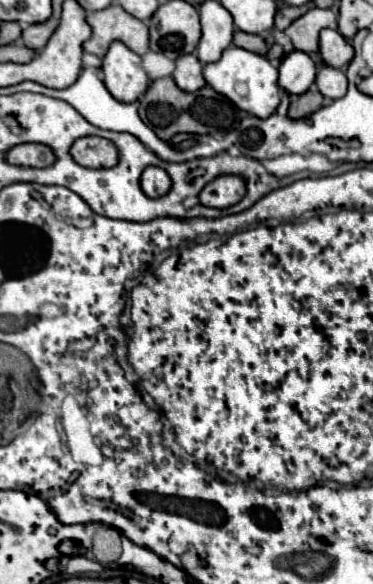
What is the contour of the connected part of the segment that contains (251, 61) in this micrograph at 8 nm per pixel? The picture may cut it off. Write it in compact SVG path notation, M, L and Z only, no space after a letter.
M229 46L217 62L203 66L203 76L207 84L229 98L239 110L245 110L257 118L271 116L279 106L279 86L277 86L277 70L273 64L259 54L247 52L237 46Z

